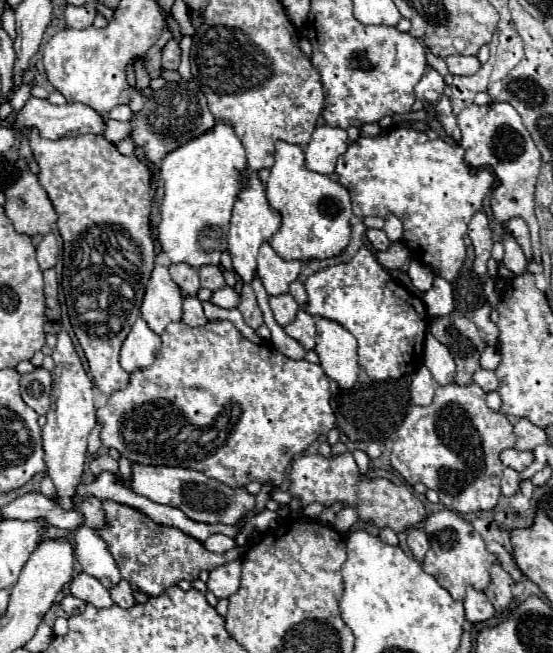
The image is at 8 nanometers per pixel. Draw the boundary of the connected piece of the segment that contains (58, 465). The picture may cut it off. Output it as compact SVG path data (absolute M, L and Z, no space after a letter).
M58 333L58 343L54 347L52 359L56 367L52 369L52 393L50 393L52 407L48 409L46 413L48 421L42 427L44 459L46 459L48 477L58 487L58 497L54 501L66 509L72 509L74 503L70 503L70 499L74 497L74 487L80 483L82 477L88 435L96 425L94 391L92 391L92 381L88 379L68 333Z

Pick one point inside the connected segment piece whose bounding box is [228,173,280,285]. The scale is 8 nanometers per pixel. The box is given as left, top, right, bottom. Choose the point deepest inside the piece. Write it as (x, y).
(254, 221)

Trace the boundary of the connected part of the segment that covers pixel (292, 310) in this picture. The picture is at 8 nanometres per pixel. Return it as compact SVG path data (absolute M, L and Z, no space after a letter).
M286 293L286 295L278 295L278 297L270 297L270 307L272 307L272 313L274 313L274 319L280 327L286 327L290 325L298 311L300 311L300 305Z

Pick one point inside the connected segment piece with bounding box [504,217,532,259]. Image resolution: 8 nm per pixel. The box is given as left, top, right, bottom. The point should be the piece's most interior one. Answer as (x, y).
(517, 227)

